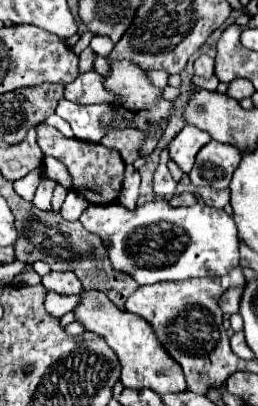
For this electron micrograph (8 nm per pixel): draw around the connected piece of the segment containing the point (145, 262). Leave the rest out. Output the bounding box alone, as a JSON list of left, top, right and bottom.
[81,198,239,286]

